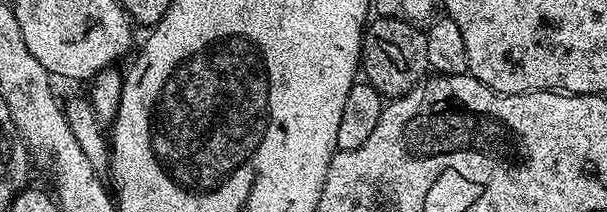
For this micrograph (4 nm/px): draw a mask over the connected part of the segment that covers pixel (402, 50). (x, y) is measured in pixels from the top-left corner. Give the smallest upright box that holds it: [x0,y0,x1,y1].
[360,16,430,98]

